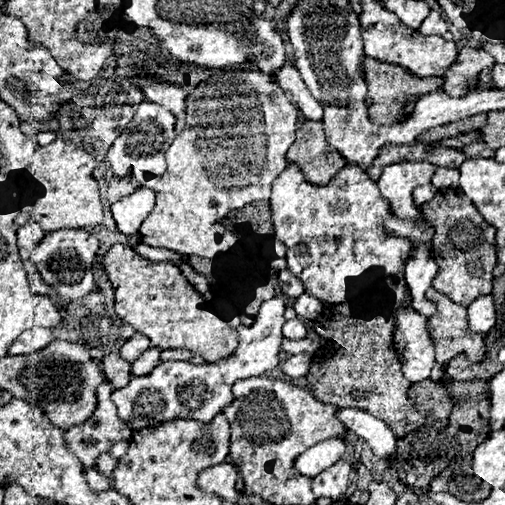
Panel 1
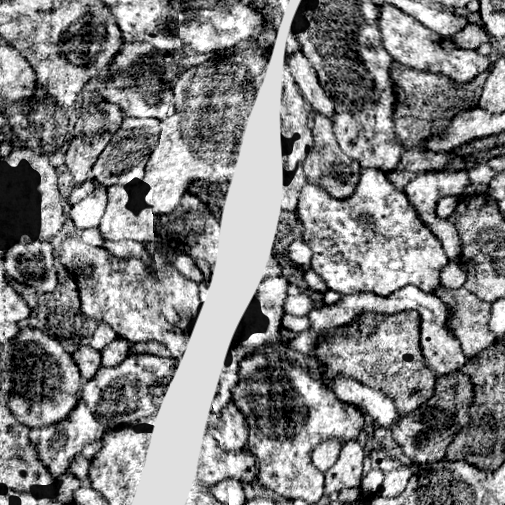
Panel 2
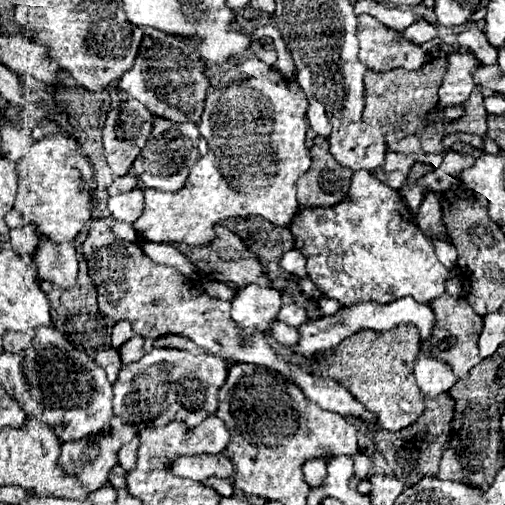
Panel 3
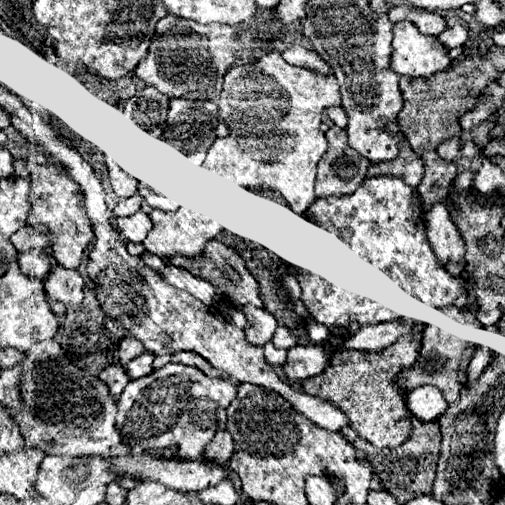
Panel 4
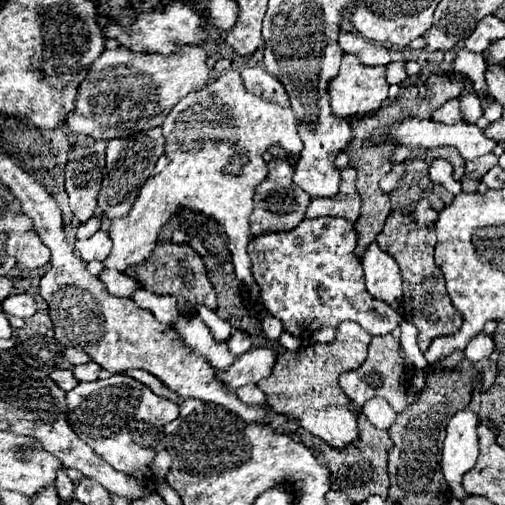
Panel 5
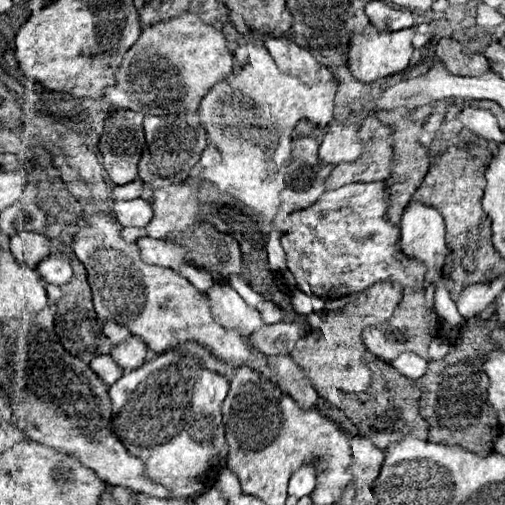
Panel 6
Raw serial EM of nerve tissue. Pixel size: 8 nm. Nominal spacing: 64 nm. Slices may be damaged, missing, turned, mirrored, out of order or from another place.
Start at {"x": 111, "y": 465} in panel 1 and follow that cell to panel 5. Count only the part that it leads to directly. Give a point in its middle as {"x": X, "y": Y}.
{"x": 66, "y": 489}

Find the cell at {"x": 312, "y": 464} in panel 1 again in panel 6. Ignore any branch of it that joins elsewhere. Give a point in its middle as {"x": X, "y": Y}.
{"x": 302, "y": 484}

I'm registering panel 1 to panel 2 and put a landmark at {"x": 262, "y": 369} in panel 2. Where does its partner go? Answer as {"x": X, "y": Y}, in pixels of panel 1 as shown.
{"x": 253, "y": 388}

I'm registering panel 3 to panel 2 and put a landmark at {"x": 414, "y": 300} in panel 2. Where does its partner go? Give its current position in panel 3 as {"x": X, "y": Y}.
{"x": 411, "y": 312}

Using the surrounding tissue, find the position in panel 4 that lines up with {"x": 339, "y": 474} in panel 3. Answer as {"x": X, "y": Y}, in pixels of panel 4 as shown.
{"x": 338, "y": 487}

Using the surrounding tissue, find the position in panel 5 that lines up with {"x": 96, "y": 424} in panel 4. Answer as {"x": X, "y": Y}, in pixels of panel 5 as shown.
{"x": 46, "y": 411}

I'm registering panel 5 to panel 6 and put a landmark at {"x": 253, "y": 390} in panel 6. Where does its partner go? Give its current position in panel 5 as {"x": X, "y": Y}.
{"x": 206, "y": 420}

